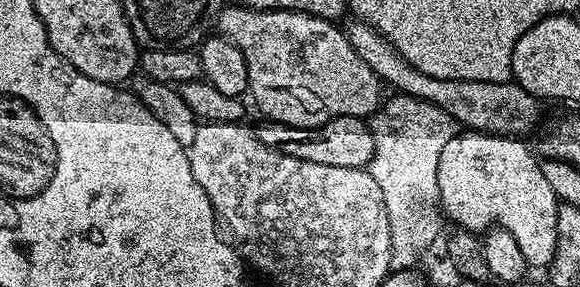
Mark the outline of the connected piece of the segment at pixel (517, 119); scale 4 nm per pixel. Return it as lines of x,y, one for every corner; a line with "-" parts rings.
354,21
345,27
345,34
349,45
373,69
373,73
384,84
387,83
398,94
411,95
413,98
431,102
449,117
455,119
460,128
468,131
484,131
487,135
509,135
512,137
526,136
526,131
536,130
535,122
539,119
540,100
521,89
518,83
494,83
493,81
453,81
452,79
438,79
421,73
409,61
399,56
394,45
388,42
384,35
377,34
368,23

